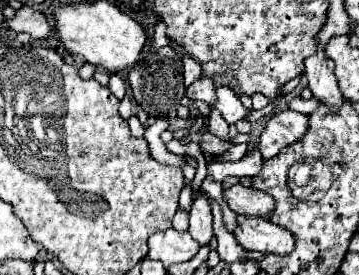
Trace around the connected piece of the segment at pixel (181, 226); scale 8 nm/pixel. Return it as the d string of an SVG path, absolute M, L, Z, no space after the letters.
M177 210L172 219L172 227L178 231L187 231L189 227L189 214L183 210Z

